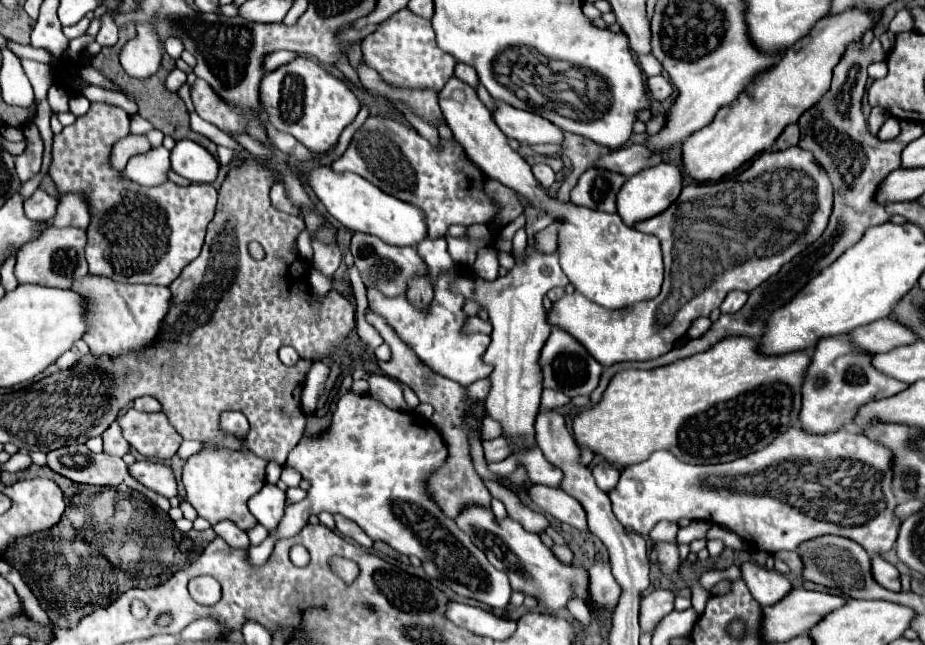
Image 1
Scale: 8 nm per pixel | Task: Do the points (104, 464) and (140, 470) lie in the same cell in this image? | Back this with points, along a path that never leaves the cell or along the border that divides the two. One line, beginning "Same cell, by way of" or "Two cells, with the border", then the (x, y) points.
Two cells, with the border (127, 466), (129, 474), (138, 483), (168, 500)

